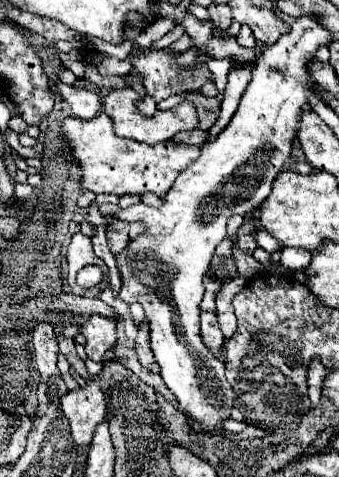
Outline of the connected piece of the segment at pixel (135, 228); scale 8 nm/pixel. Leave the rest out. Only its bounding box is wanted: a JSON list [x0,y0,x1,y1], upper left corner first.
[108,219,144,255]

